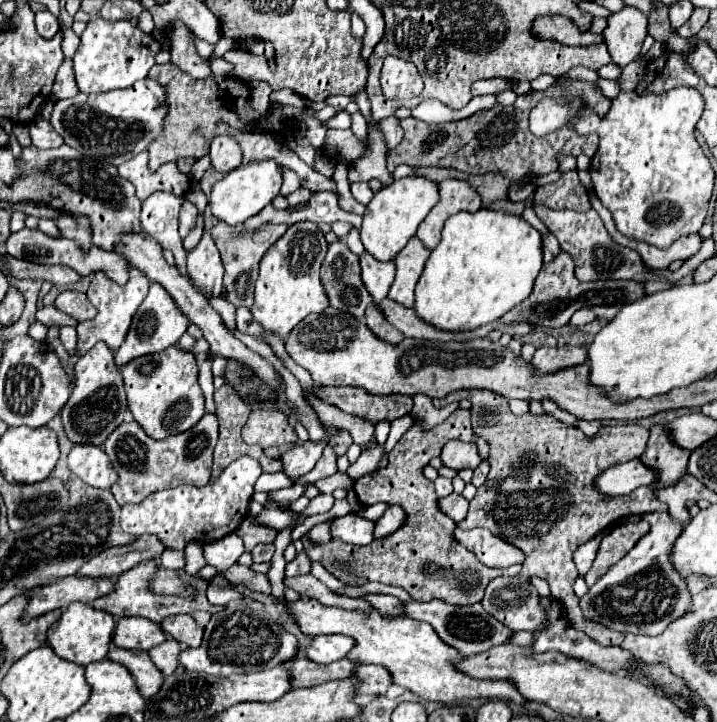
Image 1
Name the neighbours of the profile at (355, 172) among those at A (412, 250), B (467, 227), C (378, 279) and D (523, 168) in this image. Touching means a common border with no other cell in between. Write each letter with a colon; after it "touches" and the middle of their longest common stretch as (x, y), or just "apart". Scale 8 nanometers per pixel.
A: apart
B: apart
C: apart
D: touches (386, 162)

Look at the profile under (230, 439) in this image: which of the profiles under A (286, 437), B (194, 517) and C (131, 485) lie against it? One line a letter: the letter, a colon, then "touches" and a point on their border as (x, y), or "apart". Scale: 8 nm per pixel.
A: touches (241, 435)
B: touches (238, 458)
C: touches (215, 445)

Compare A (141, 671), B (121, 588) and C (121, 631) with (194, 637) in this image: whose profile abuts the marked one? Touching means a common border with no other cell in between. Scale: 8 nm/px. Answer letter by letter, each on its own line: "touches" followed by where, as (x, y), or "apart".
A: apart
B: touches (173, 614)
C: touches (163, 630)

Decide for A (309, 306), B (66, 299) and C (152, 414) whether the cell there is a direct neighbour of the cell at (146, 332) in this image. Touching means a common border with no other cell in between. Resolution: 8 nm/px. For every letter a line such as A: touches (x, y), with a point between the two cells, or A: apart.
A: apart
B: apart
C: touches (147, 354)

